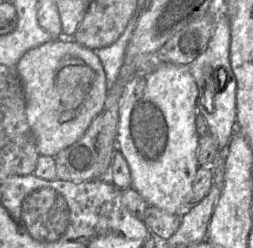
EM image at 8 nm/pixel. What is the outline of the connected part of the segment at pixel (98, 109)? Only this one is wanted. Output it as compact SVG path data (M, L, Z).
M72 37L55 38L30 49L19 60L16 70L22 80L27 121L39 155L55 157L61 150L77 142L104 109L108 88L101 61L93 50L77 43Z

